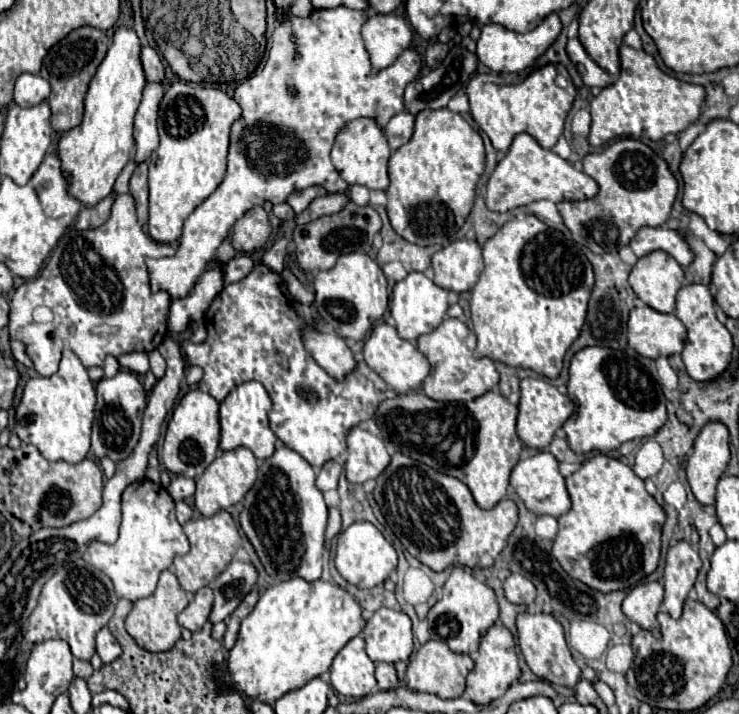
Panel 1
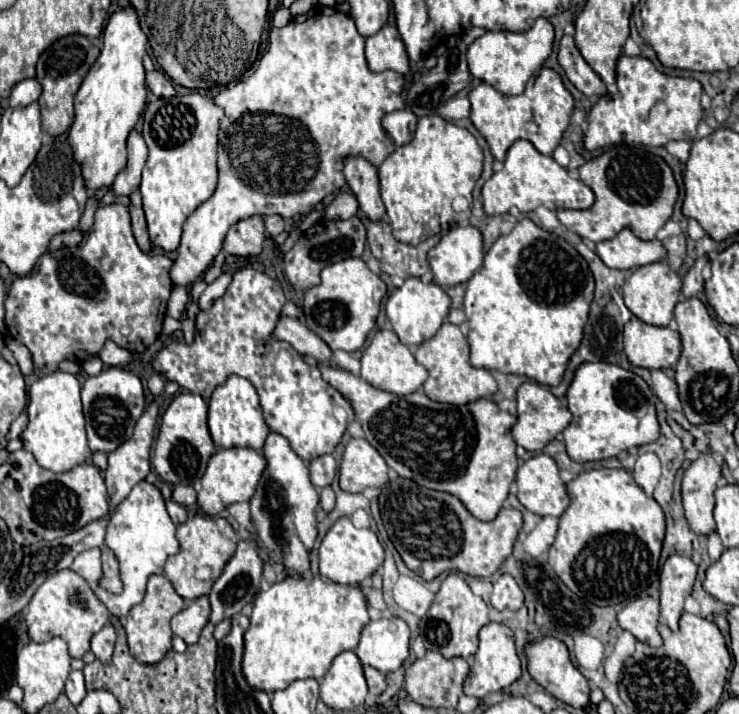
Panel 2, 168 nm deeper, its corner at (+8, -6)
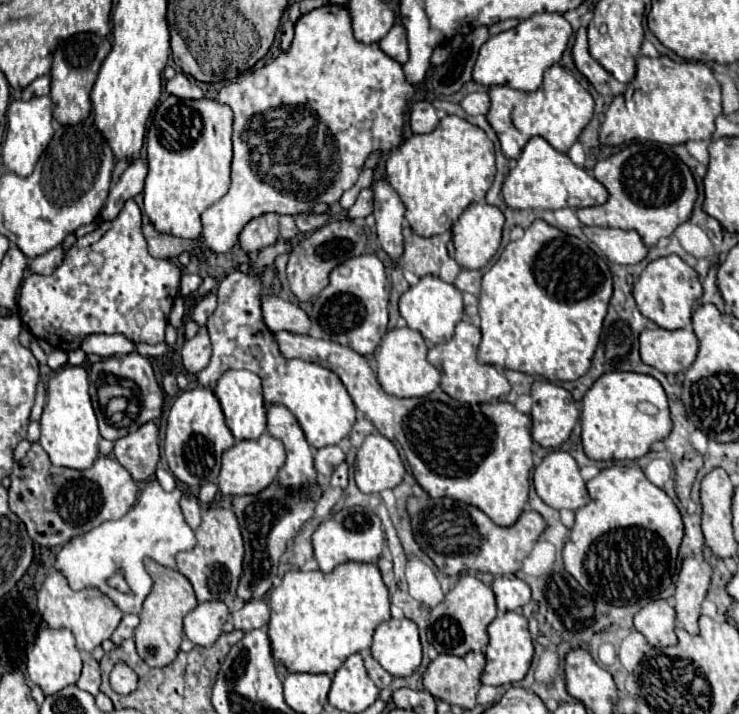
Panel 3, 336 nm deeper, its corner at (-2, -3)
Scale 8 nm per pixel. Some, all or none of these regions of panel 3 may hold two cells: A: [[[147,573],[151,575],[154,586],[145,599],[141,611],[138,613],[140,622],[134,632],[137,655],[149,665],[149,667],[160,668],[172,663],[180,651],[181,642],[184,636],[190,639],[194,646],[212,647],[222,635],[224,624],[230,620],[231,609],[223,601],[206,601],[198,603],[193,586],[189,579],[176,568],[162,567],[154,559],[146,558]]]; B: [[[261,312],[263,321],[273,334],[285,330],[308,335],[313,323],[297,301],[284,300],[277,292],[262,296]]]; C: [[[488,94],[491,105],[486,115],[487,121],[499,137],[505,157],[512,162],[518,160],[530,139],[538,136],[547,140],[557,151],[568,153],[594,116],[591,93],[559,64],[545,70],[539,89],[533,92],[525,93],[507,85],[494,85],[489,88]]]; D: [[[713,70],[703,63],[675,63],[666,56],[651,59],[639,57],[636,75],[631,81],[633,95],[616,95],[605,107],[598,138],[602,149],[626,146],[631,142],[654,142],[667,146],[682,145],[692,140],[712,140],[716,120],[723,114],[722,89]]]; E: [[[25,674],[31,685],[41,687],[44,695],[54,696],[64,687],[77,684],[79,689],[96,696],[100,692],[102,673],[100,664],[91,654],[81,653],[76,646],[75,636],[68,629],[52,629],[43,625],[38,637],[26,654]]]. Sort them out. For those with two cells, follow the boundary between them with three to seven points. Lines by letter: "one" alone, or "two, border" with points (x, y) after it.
A: two, border (198, 603), (183, 618), (184, 635)
B: one
C: one
D: one
E: two, border (83, 653), (81, 656), (81, 670), (76, 683)

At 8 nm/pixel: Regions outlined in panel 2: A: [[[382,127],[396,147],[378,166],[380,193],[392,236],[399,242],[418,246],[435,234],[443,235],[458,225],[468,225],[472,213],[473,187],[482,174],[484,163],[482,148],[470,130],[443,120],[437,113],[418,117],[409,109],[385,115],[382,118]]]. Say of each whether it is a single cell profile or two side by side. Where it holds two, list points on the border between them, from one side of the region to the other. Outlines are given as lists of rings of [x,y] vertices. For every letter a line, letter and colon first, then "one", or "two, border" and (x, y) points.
A: two, border (418, 117), (411, 139), (396, 147)

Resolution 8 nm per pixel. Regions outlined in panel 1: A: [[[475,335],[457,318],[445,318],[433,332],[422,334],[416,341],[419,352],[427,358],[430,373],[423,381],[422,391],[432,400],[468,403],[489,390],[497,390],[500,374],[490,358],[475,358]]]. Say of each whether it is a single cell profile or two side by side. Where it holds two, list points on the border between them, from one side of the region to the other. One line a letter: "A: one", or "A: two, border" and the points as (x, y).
A: one

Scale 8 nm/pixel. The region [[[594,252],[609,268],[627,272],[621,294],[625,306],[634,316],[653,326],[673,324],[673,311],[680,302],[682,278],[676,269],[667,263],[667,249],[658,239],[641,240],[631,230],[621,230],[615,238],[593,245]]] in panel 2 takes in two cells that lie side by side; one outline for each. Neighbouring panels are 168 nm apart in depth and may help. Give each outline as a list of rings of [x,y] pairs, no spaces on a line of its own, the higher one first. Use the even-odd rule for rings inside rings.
[[[626,229],[621,230],[615,238],[599,242],[592,248],[609,268],[627,273],[645,264],[666,261],[668,254],[660,240],[641,240]]]
[[[667,261],[653,262],[637,267],[629,272],[622,283],[621,294],[625,306],[634,316],[653,326],[667,326],[673,324],[673,311],[680,302],[682,293],[682,278],[676,269],[670,267]]]

